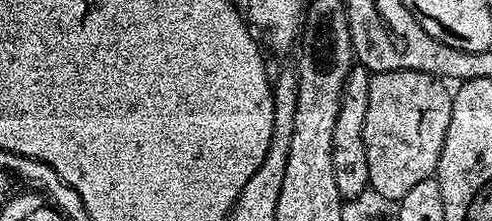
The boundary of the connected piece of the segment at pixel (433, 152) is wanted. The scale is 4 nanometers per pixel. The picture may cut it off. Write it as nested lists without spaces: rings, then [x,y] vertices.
[[[393,71],[376,73],[369,87],[369,115],[365,115],[365,151],[369,155],[370,188],[379,197],[397,203],[404,195],[421,183],[421,179],[432,176],[439,168],[439,156],[445,143],[445,135],[451,118],[452,94],[442,80],[417,71]]]

